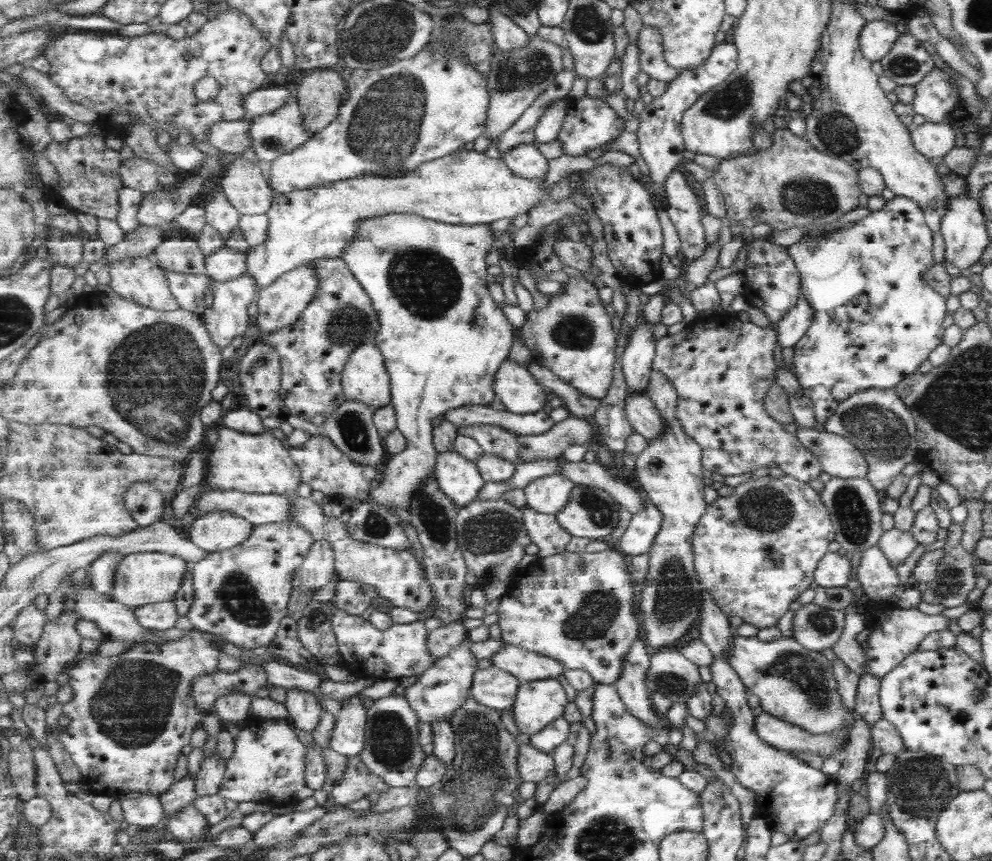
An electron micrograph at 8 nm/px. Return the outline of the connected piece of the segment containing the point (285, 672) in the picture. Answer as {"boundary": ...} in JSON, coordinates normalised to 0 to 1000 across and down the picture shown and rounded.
{"boundary":[[[272,768],[266,772],[269,779],[270,792],[273,796],[282,797],[288,800],[314,801],[316,805],[322,805],[323,797],[328,789],[322,782],[308,779],[302,774],[293,771],[281,771],[281,769]]]}

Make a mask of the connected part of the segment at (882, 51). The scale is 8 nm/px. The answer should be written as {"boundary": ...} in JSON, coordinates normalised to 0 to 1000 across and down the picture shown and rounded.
{"boundary":[[[878,23],[873,26],[866,37],[866,60],[877,72],[886,71],[894,60],[906,39],[898,26]]]}

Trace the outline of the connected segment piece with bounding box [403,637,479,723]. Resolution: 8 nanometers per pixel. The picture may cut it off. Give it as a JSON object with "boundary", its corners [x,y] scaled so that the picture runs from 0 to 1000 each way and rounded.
{"boundary":[[[471,740],[465,750],[458,753],[449,765],[442,765],[428,782],[420,787],[413,798],[408,799],[414,822],[418,825],[422,836],[436,840],[441,837],[456,839],[458,827],[464,823],[469,814],[476,808],[476,797],[481,777],[481,762],[475,755],[475,743]]]}

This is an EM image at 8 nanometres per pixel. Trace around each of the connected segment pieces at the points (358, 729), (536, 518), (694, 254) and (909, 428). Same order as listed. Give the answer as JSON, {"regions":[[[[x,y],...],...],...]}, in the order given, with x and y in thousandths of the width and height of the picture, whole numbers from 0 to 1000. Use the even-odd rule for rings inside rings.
{"regions":[[[[360,807],[345,815],[339,832],[333,868],[351,879],[363,878],[368,869],[369,846],[372,839],[366,813]]],[[[533,588],[524,590],[529,598],[529,612],[533,617],[533,624],[542,635],[543,648],[566,643],[572,639],[578,621],[561,605],[561,599],[535,591]]],[[[679,197],[670,210],[674,240],[673,253],[678,258],[685,279],[685,293],[691,297],[689,309],[709,297],[713,290],[712,265],[708,253],[709,240],[701,221],[695,216],[693,207]]],[[[873,452],[858,458],[840,476],[838,485],[834,485],[829,495],[831,502],[844,504],[868,525],[874,538],[871,554],[887,574],[913,539],[924,534],[924,497],[916,476],[899,452]]]]}

